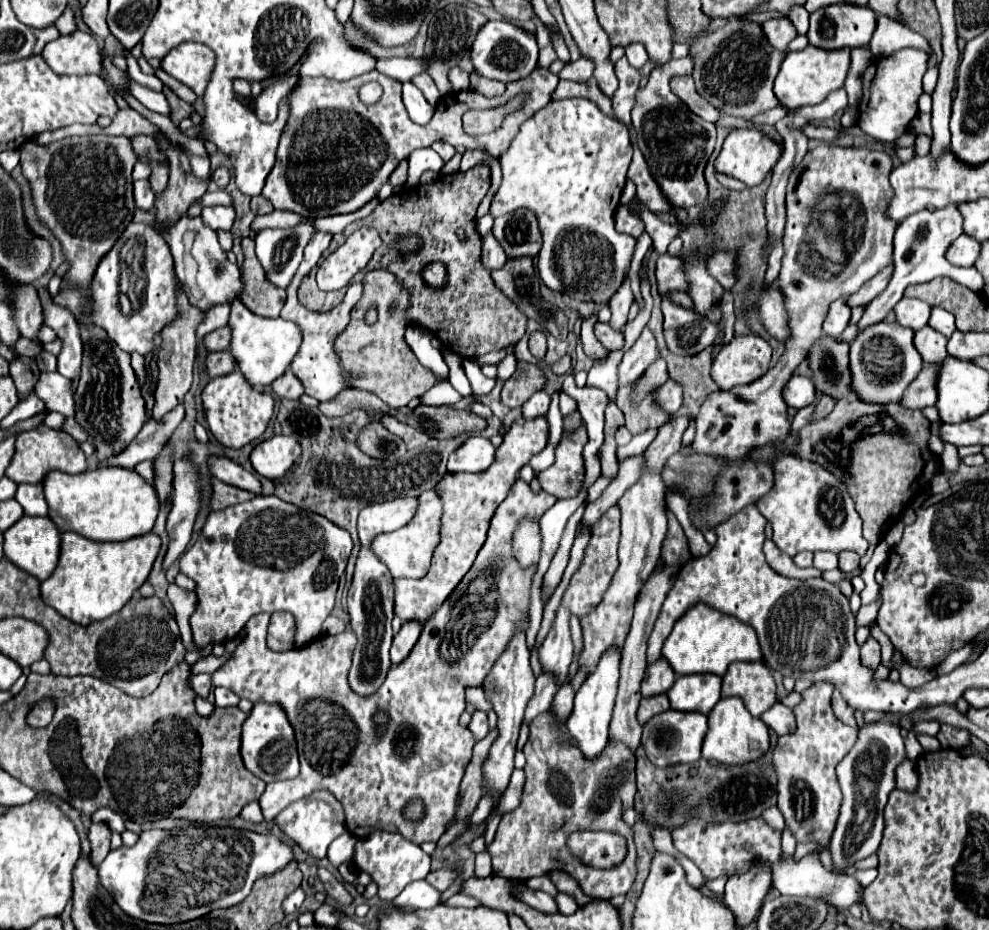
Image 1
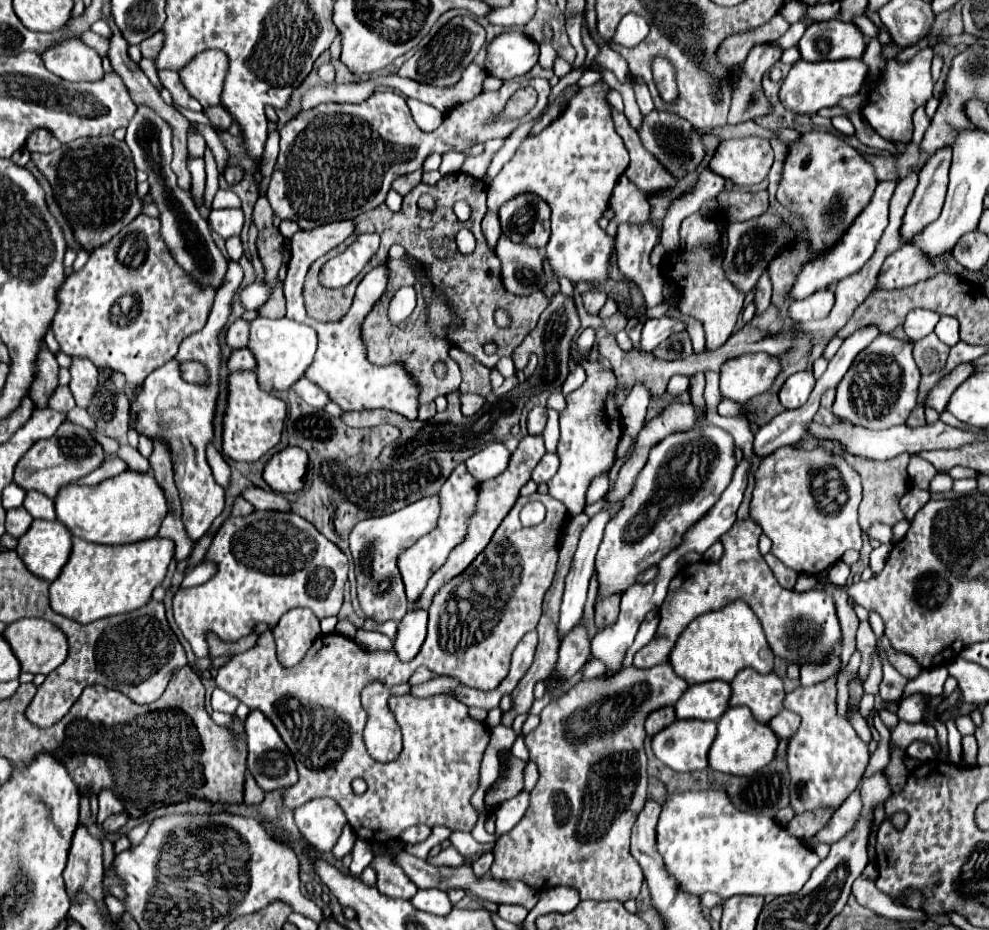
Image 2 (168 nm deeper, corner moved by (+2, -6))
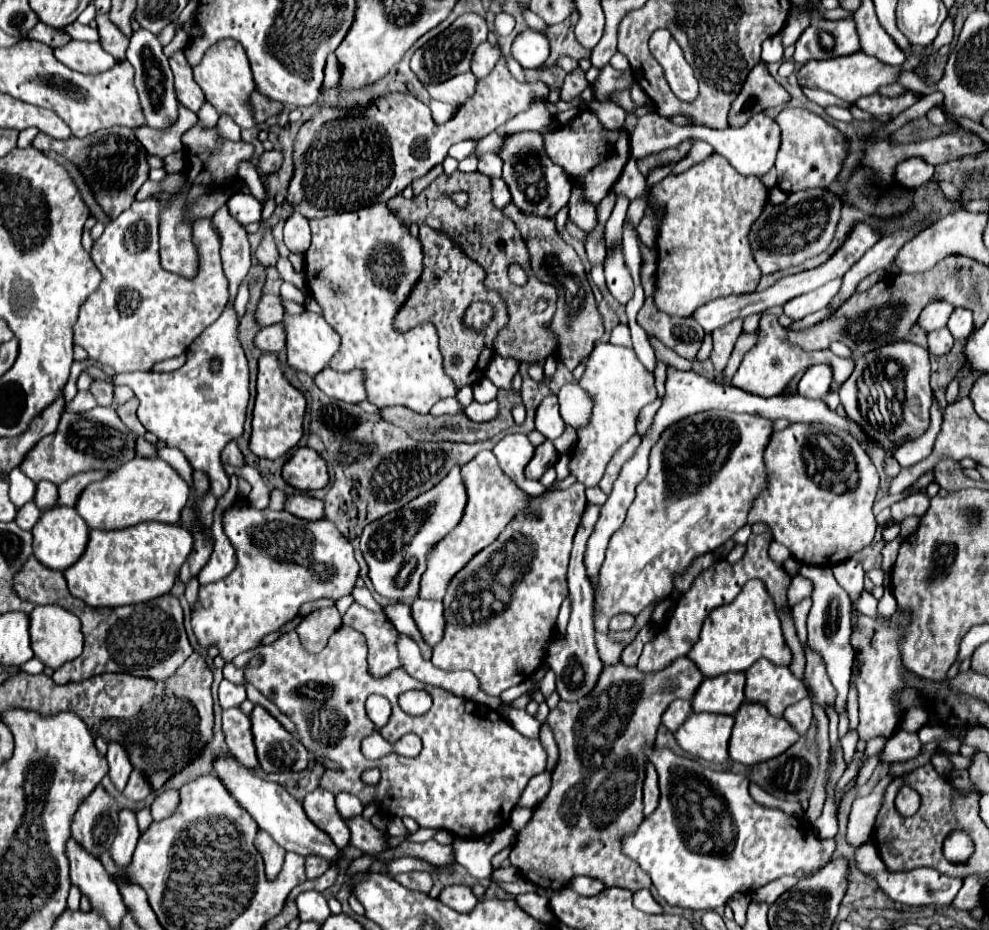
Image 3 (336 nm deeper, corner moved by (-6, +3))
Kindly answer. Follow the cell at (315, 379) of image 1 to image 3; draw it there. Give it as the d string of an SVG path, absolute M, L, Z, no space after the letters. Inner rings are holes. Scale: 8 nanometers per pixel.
M383 204L359 208L355 212L333 214L321 220L311 220L311 246L305 254L305 278L307 288L315 302L323 310L323 318L341 336L341 346L331 358L329 368L339 372L363 370L367 402L377 408L405 406L419 414L429 414L431 406L447 396L455 396L457 388L453 380L443 372L443 358L437 346L437 332L431 322L423 322L411 328L407 334L393 330L393 316L407 300L413 284L423 270L421 244L411 232L395 218Z

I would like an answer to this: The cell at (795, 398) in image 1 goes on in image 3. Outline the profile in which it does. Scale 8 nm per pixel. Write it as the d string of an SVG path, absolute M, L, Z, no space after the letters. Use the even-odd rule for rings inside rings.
M817 364L805 370L797 384L797 394L805 398L823 398L831 386L831 368L827 364Z

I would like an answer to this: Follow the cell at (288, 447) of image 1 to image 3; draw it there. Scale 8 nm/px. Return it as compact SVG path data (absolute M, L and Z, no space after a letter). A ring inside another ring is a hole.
M299 446L283 464L281 476L287 484L299 490L323 488L329 480L325 460L309 446Z

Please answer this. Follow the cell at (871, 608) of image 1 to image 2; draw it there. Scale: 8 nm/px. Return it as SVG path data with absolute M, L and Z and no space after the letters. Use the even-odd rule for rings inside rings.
M861 621L859 623L859 629L857 629L857 649L861 653L861 667L859 667L859 681L865 683L867 675L869 675L869 669L871 669L871 655L875 651L875 645L877 645L877 639L871 631L871 625L869 621Z

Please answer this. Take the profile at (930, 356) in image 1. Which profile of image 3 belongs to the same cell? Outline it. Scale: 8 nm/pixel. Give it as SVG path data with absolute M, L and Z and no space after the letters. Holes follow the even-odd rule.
M941 328L941 330L935 330L935 332L929 332L927 334L927 340L929 340L929 352L935 354L935 356L943 356L947 354L951 348L953 348L953 336L947 328Z

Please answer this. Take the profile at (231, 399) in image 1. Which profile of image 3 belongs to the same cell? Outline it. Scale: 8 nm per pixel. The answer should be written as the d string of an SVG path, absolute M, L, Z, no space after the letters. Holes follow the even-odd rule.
M263 354L259 358L259 374L257 374L257 396L253 408L253 422L251 422L251 438L249 448L259 458L275 460L297 446L299 438L303 436L303 414L305 414L305 396L293 388L281 372L281 366L275 356Z

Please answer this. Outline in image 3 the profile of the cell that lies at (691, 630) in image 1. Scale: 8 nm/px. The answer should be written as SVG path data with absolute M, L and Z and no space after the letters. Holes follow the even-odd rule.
M749 580L739 596L725 606L715 608L703 622L699 640L687 654L705 676L719 676L725 672L745 672L755 660L767 658L773 664L791 664L791 650L781 634L781 620L773 610L773 600L763 592L763 582Z

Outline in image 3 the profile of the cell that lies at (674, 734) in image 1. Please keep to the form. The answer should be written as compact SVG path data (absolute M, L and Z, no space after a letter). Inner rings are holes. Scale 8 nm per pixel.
M693 712L687 722L683 722L677 732L673 732L673 736L677 744L693 758L707 762L727 762L727 742L733 722L733 716Z

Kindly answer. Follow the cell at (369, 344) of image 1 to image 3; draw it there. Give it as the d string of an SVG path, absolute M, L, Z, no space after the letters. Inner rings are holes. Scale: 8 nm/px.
M421 226L419 242L423 246L423 274L419 278L419 284L413 286L413 290L407 298L407 304L403 304L399 308L399 314L395 316L395 330L407 332L413 326L417 326L419 322L431 322L439 334L439 350L443 354L443 368L447 370L447 376L451 376L451 380L455 382L457 388L475 384L479 378L485 376L487 360L493 358L495 350L493 350L491 342L507 322L507 308L495 292L491 292L483 286L483 268L477 262L469 260L463 254L463 250L455 242L451 242L445 234L441 234L429 226ZM473 302L489 302L495 310L495 318L491 318L487 330L479 330L479 334L475 334L475 330L467 330L467 326L463 326L465 310ZM455 354L461 356L459 366L453 366L453 362L451 362Z

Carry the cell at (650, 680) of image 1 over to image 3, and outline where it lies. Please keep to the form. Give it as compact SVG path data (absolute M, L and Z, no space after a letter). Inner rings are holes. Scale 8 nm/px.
M687 656L677 658L667 670L655 674L643 674L637 666L629 668L619 664L601 670L599 682L587 698L579 698L579 702L559 700L557 708L547 716L547 724L559 746L559 760L551 774L551 790L533 810L529 822L517 832L517 840L509 854L509 862L525 880L533 882L537 888L553 892L565 888L575 876L599 878L607 888L619 886L631 892L651 886L651 878L639 870L639 864L633 858L623 854L619 842L623 842L623 834L631 834L631 830L643 822L643 774L649 764L643 746L655 742L661 714L667 706L677 698L691 700L701 680L703 674Z

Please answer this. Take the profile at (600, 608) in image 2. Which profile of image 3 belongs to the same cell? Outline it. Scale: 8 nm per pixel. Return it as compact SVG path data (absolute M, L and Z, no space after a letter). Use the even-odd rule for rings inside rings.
M617 614L615 618L611 618L609 630L629 630L633 626L633 622L635 622L633 614Z

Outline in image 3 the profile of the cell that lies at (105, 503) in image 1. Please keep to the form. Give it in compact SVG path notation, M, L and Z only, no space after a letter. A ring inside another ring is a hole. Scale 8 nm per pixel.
M133 458L101 482L91 482L77 498L75 510L89 528L121 530L147 520L177 524L187 502L187 482L161 458Z

